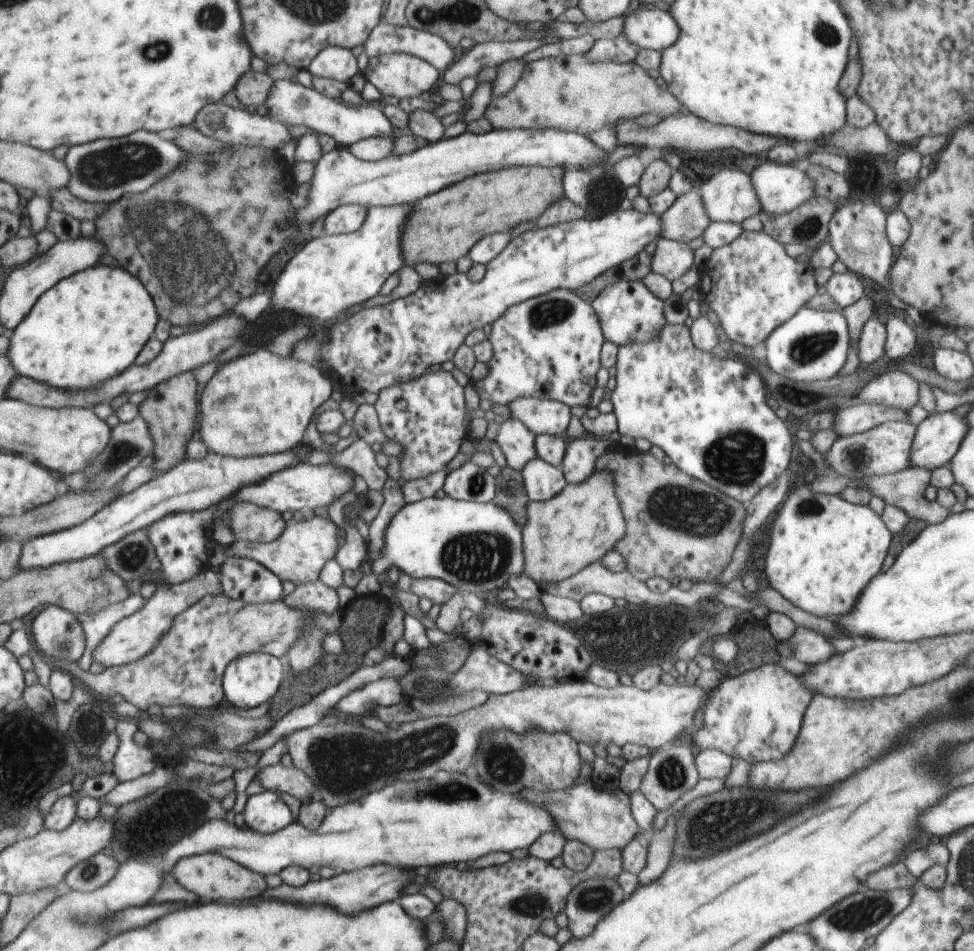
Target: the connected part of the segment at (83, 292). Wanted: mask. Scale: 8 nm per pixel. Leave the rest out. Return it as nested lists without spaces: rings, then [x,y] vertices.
[[[98,264],[63,278],[41,294],[31,311],[9,334],[9,356],[20,377],[28,377],[57,389],[79,391],[118,376],[134,364],[138,353],[152,338],[159,321],[156,305],[142,281],[121,266]]]

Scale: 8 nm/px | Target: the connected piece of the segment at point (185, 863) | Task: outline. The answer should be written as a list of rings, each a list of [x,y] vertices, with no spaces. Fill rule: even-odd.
[[[204,853],[180,859],[171,874],[200,901],[222,900],[225,904],[231,904],[238,900],[254,900],[269,888],[261,874],[218,853]]]

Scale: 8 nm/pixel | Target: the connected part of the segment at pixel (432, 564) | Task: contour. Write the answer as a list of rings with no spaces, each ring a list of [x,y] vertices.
[[[448,495],[444,498],[430,497],[415,503],[404,505],[392,518],[386,529],[386,546],[382,552],[382,556],[378,556],[376,560],[371,564],[371,571],[374,572],[376,576],[382,574],[389,570],[390,566],[397,566],[402,574],[406,574],[406,577],[410,579],[423,579],[423,578],[435,578],[438,580],[446,581],[448,584],[455,586],[458,591],[463,593],[474,593],[475,595],[490,597],[494,590],[500,590],[506,588],[508,580],[512,576],[518,576],[522,574],[525,565],[525,558],[523,553],[523,534],[520,534],[520,525],[514,521],[512,513],[508,509],[497,506],[493,501],[487,503],[479,503],[472,501],[465,501],[462,499],[455,499],[449,497]]]

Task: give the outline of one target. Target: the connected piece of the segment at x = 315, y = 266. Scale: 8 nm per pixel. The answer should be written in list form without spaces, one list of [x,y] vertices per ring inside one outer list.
[[[413,204],[368,207],[362,226],[353,233],[323,234],[308,241],[280,274],[274,286],[274,308],[290,310],[313,321],[332,323],[350,306],[374,298],[394,272],[408,265],[401,241]]]

